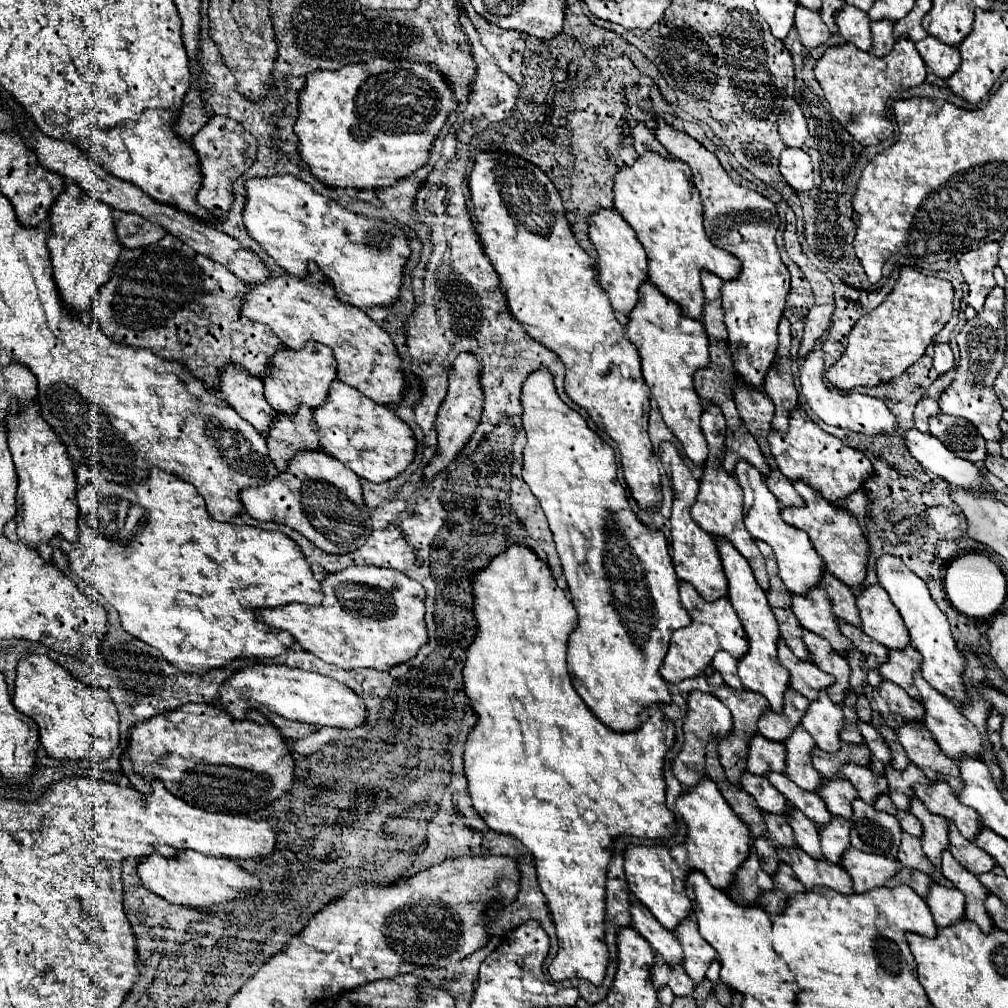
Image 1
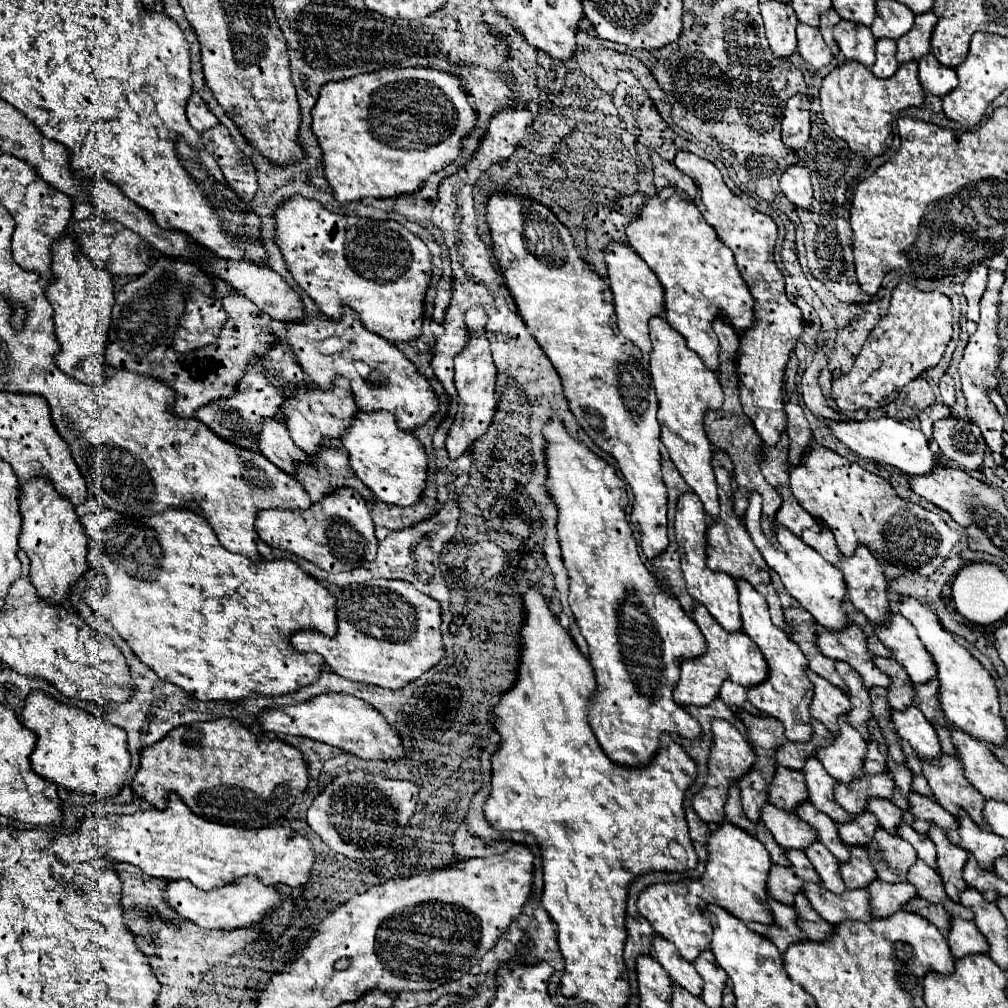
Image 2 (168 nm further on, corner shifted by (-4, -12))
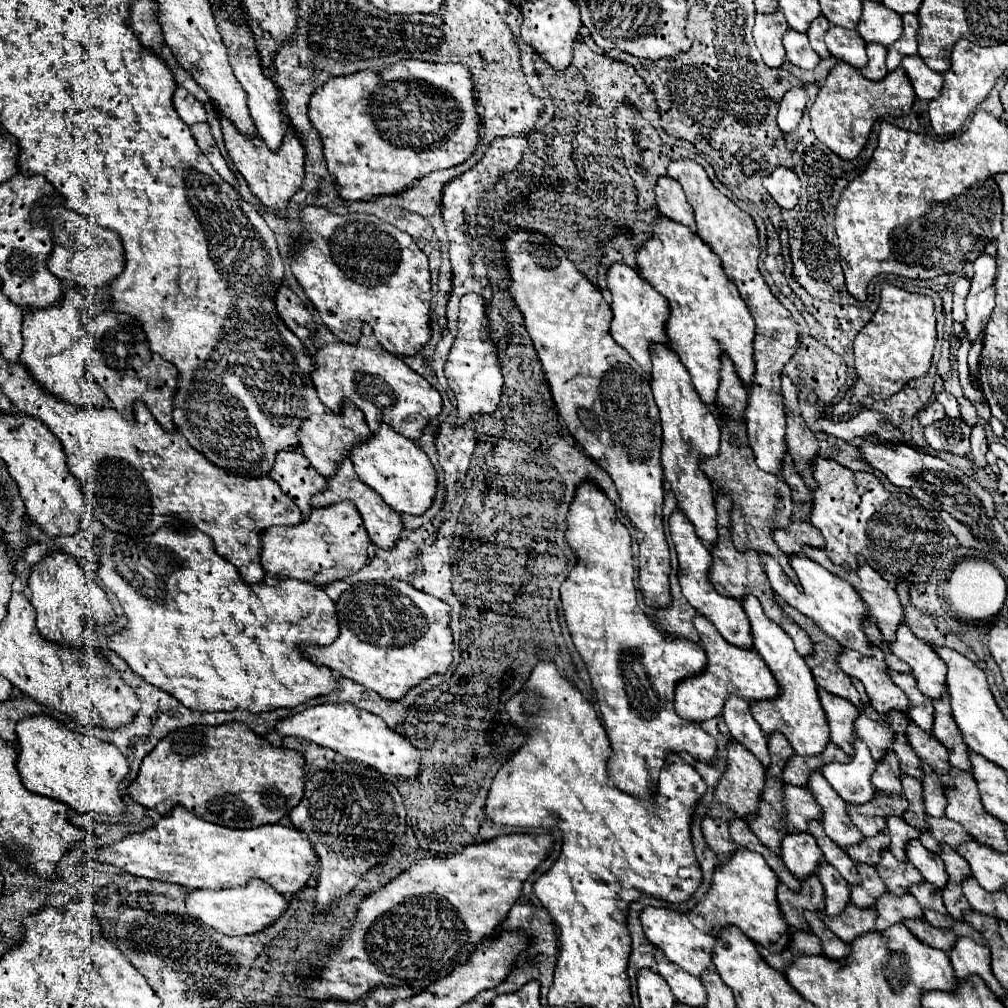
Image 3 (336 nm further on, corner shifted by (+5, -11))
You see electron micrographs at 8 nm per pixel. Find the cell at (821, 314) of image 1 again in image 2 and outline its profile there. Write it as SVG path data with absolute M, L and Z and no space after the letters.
M820 349L816 353L814 361L810 363L810 367L802 375L802 399L814 417L830 419L830 421L842 421L842 415L826 405L826 399L824 399L820 385L818 385L818 375L820 375L822 367L826 367L826 363L828 363L828 359L826 359L824 351Z

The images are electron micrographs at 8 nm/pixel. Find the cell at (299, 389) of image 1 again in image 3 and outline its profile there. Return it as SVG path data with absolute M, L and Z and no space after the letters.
M345 400L345 404L341 404L339 412L325 412L321 416L313 414L307 420L301 420L301 428L297 430L297 438L299 438L299 450L301 454L311 462L311 466L321 474L321 476L331 476L333 468L337 466L337 460L341 460L341 456L347 456L351 446L365 440L369 436L369 426L365 424L365 418L361 416L361 410Z

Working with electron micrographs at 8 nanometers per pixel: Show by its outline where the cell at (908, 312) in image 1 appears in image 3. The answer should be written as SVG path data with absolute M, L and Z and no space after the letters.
M893 284L881 288L881 302L873 318L861 328L853 342L857 380L849 390L849 410L865 408L899 392L909 380L921 378L931 366L937 340L935 306L929 296L911 294Z

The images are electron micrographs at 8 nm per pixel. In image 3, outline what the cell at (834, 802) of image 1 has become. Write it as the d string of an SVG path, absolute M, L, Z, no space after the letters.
M883 830L871 838L863 838L859 844L847 846L847 854L855 860L855 862L867 862L869 866L877 864L877 856L881 852L881 848L889 846L889 834Z

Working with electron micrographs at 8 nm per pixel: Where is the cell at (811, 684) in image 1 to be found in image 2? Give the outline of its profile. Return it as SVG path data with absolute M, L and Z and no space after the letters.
M808 669L808 679L814 685L814 699L810 705L810 713L814 719L822 721L826 729L834 735L838 733L838 719L850 713L850 699L844 695L842 689L830 685L830 681L818 677L814 671Z

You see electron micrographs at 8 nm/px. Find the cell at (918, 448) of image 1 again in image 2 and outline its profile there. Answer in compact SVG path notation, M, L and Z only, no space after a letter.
M880 417L880 419L866 419L866 421L826 421L830 431L854 453L866 459L874 459L878 463L888 463L908 475L926 475L934 469L938 461L938 453L928 447L928 441L922 431L908 427L902 421Z

